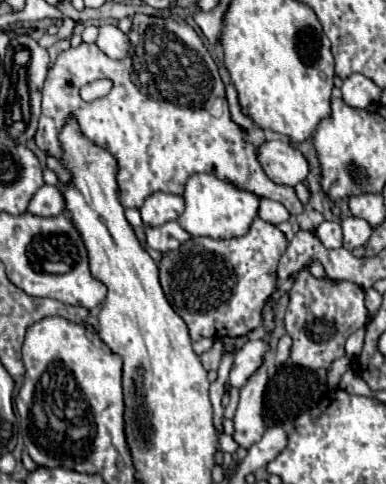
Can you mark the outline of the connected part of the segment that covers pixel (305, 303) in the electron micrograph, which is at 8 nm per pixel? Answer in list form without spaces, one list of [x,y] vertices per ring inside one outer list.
[[[305,268],[297,272],[291,288],[291,302],[285,314],[285,328],[293,338],[291,362],[303,368],[327,368],[333,360],[345,354],[345,340],[359,330],[367,320],[367,308],[363,302],[363,288],[353,282],[317,280]]]

